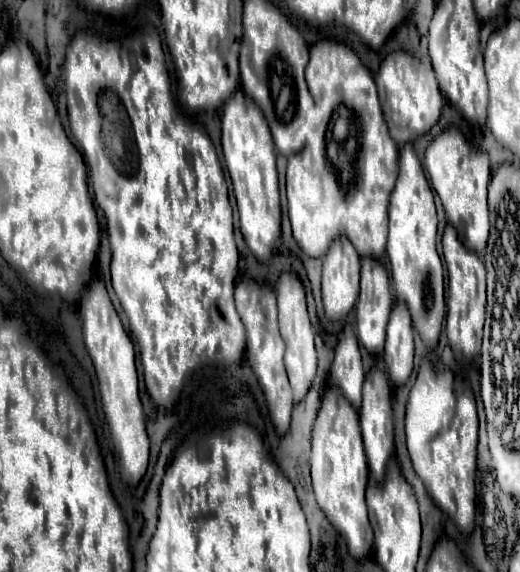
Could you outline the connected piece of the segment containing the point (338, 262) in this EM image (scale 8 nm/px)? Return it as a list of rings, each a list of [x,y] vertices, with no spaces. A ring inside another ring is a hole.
[[[346,235],[336,237],[322,265],[322,303],[332,321],[350,313],[358,299],[360,255]]]

